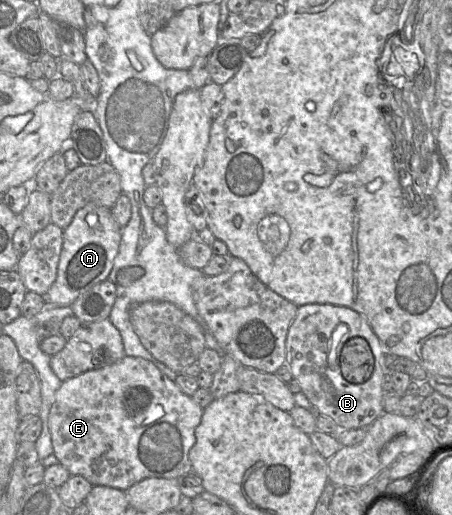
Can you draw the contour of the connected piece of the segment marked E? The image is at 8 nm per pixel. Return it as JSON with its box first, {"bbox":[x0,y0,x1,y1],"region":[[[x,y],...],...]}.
{"bbox":[48,355,203,491],"region":[[[125,355],[112,365],[62,382],[48,416],[53,454],[71,475],[83,476],[93,486],[125,491],[145,478],[178,478],[192,470],[189,452],[196,441],[195,429],[203,409],[153,362]]]}

